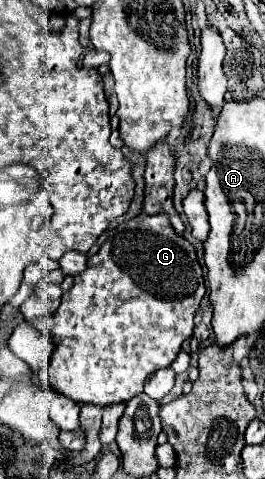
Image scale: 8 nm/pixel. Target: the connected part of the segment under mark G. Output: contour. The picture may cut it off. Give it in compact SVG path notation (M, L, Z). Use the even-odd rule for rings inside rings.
M158 212L158 214L152 214L152 216L140 216L140 218L134 218L134 220L128 220L128 222L122 222L118 224L116 228L108 230L108 236L104 240L104 244L100 246L100 250L88 258L88 268L80 274L74 276L74 286L62 294L62 302L60 302L60 308L58 312L52 316L52 318L42 318L42 320L34 320L32 326L38 328L40 332L48 334L54 338L54 344L56 344L56 350L54 350L54 358L50 362L50 376L52 376L52 382L50 382L50 388L54 388L56 392L68 396L74 402L80 402L80 404L96 404L96 406L108 406L108 404L118 404L118 402L128 402L130 398L138 396L144 388L144 382L160 368L168 368L174 358L178 356L180 352L180 346L186 338L192 336L192 330L194 330L194 314L200 306L200 300L204 296L206 288L204 288L204 278L202 278L202 268L196 260L196 250L194 246L178 236L174 232L174 228L170 226L168 222L168 214L164 212Z

